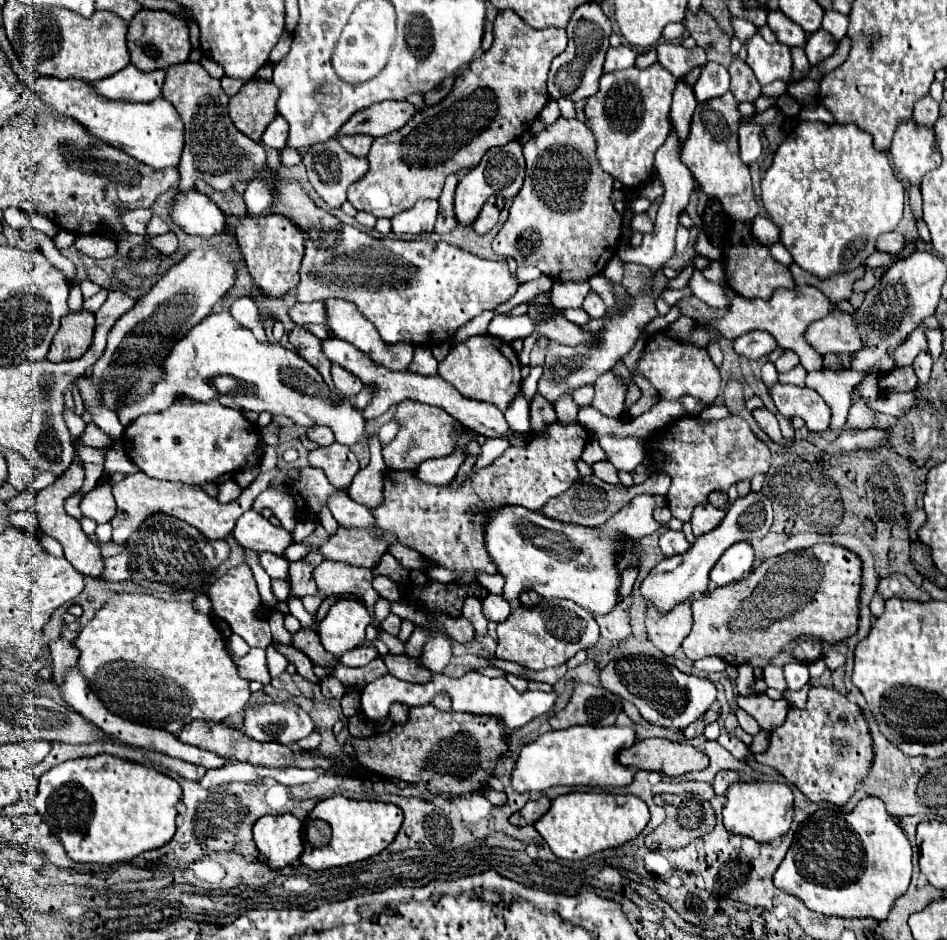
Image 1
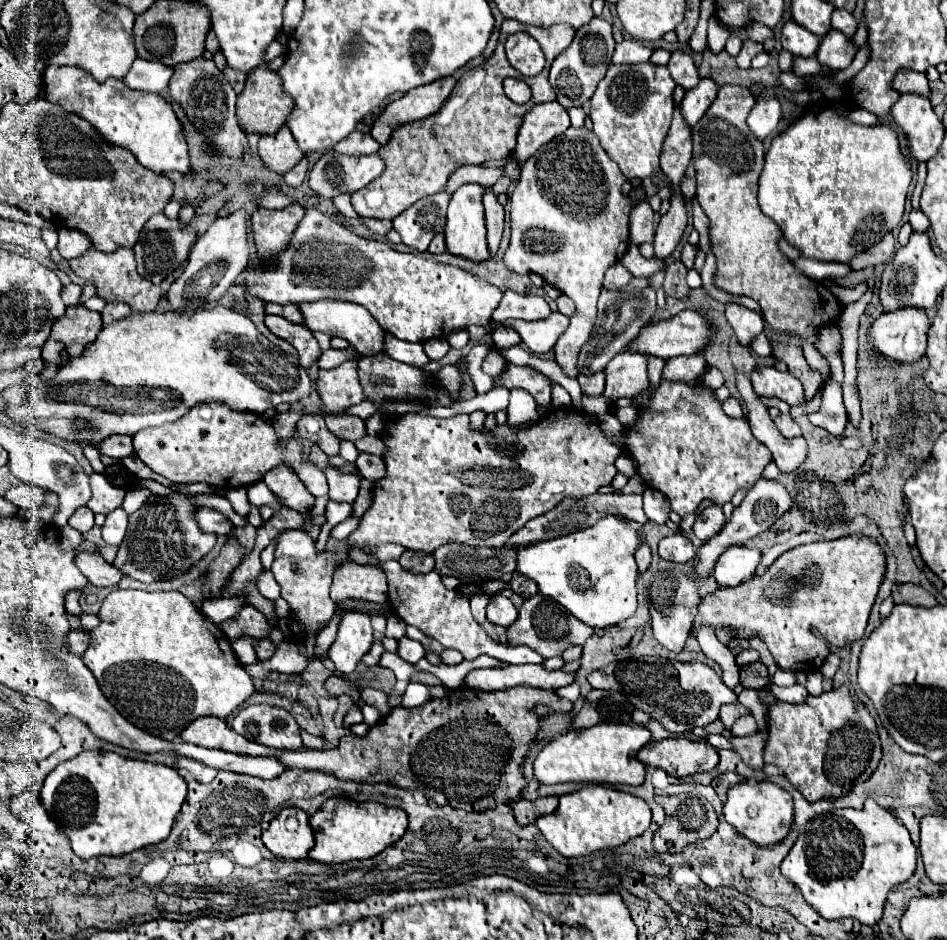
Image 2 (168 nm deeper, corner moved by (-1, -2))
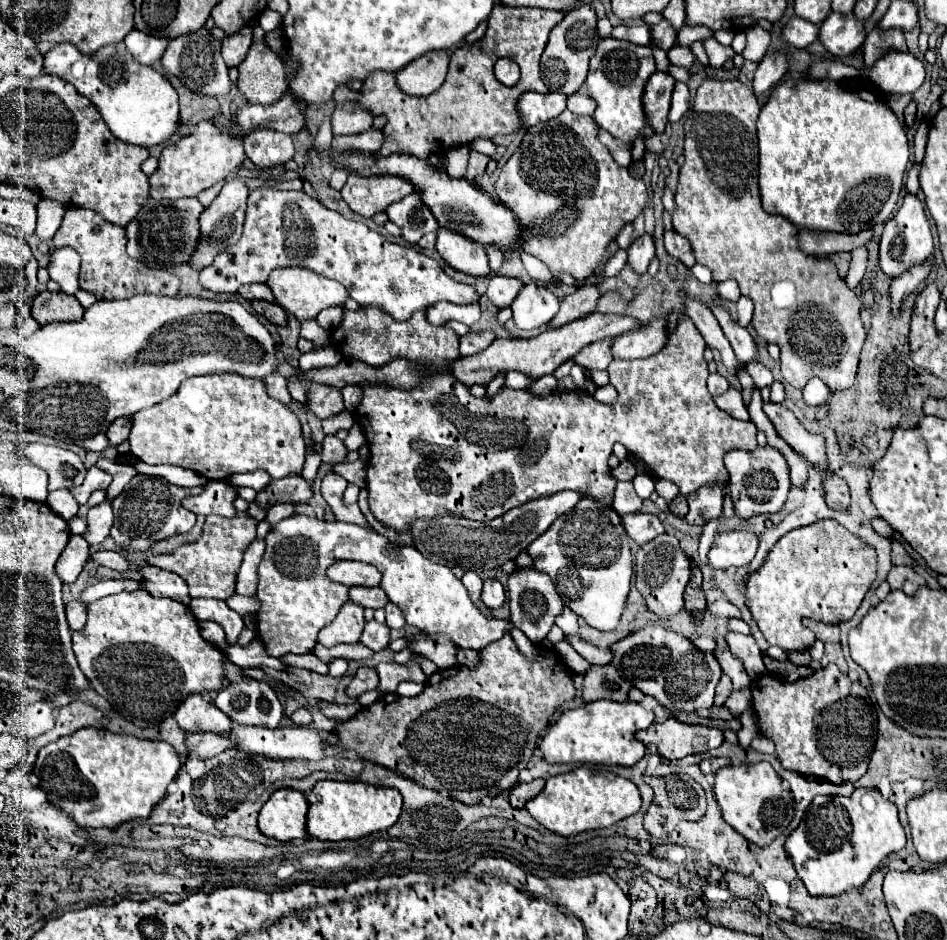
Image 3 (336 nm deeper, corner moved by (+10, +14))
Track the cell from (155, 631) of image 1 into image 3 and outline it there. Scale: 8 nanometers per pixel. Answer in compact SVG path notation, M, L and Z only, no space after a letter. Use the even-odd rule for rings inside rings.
M143 582L133 592L119 592L93 602L89 608L87 624L83 630L73 632L73 652L83 674L89 678L93 690L103 696L123 718L139 728L151 728L173 716L171 708L177 708L181 700L191 693L219 692L227 680L225 652L215 648L201 636L201 628L189 606L171 600L151 596Z

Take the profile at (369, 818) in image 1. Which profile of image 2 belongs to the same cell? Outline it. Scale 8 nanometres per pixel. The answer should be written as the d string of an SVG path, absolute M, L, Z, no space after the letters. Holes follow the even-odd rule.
M330 798L310 818L316 844L310 850L310 858L324 864L340 864L348 860L372 858L398 842L408 828L408 814L400 808L384 806L380 802L356 802L350 798Z

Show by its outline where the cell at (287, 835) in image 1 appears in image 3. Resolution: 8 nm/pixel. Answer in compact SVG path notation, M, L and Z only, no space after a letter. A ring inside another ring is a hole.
M281 788L271 794L259 812L259 830L275 840L289 842L305 836L307 800L301 792Z

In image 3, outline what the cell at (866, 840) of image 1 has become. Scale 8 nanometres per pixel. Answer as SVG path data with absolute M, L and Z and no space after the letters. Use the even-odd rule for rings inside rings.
M857 788L851 796L815 796L805 810L797 830L787 838L785 852L793 860L797 876L811 896L841 896L847 890L857 890L867 884L871 872L893 852L905 848L905 832L897 818L897 806L885 800L877 790Z

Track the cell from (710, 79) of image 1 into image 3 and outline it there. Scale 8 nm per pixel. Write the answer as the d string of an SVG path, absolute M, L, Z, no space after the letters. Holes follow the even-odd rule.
M677 82L673 90L673 100L671 100L671 112L669 112L669 122L677 122L689 108L689 88L685 82Z

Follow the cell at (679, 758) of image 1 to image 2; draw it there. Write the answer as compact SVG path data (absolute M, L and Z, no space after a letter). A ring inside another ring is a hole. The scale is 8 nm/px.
M666 738L660 742L648 742L638 760L652 768L662 768L670 776L684 778L696 772L710 772L716 768L720 756L708 742L692 742L686 738Z

